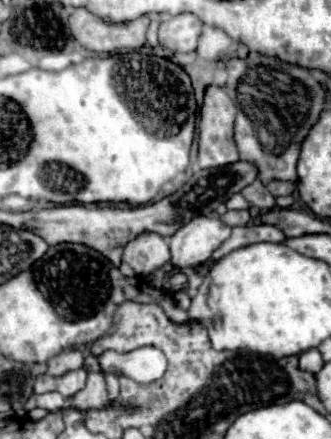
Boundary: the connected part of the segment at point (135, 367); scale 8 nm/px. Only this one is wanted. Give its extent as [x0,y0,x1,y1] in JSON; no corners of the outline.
[98,347,166,383]

